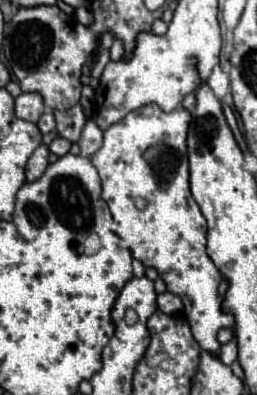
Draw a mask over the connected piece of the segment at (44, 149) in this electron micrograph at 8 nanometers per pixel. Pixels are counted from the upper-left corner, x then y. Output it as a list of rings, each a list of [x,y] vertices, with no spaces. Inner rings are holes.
[[[39,145],[35,151],[33,151],[33,155],[29,157],[29,161],[27,161],[27,167],[25,167],[25,173],[27,173],[27,181],[31,183],[31,181],[37,181],[43,173],[45,173],[45,169],[47,169],[47,157],[49,157],[49,147],[47,145]]]

